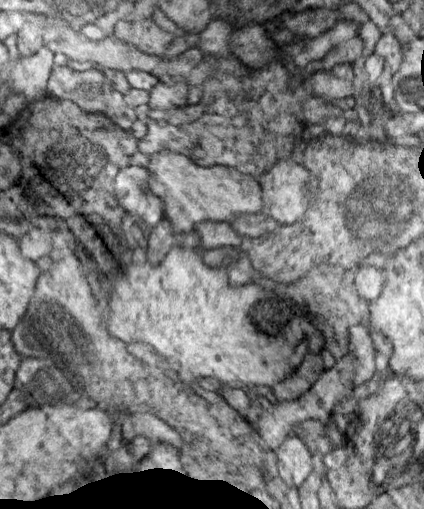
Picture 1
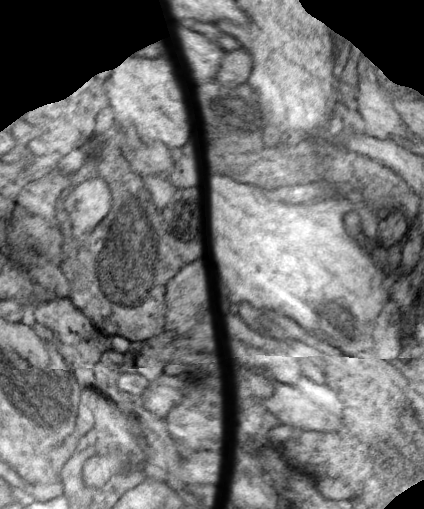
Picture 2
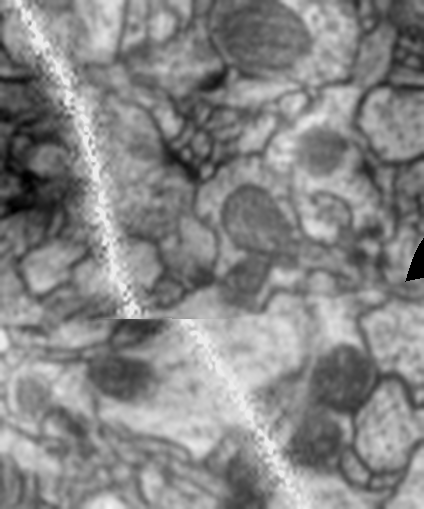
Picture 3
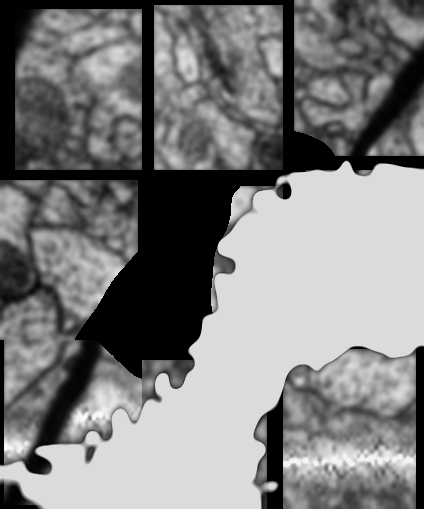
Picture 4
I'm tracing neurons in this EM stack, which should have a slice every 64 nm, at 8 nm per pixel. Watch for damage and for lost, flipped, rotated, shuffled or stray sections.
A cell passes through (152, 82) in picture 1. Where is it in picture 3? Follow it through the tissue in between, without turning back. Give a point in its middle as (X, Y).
(203, 111)

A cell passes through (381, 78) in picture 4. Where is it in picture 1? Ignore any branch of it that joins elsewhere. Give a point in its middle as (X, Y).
(235, 398)

